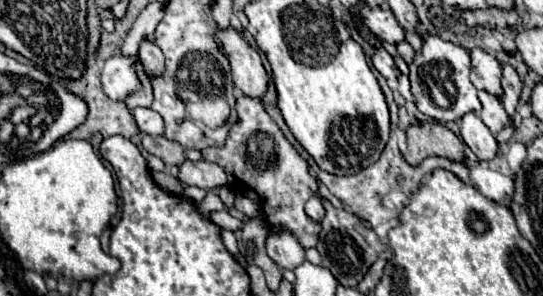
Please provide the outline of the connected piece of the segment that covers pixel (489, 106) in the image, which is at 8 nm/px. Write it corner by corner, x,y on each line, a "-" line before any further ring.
480,91
480,93
478,93
478,99
482,101
480,119
486,123
486,127
488,127
494,135
500,133
500,131
510,123
510,117
508,117
508,113
504,111
502,103
500,103
494,95
490,95
490,93
486,93
486,91

